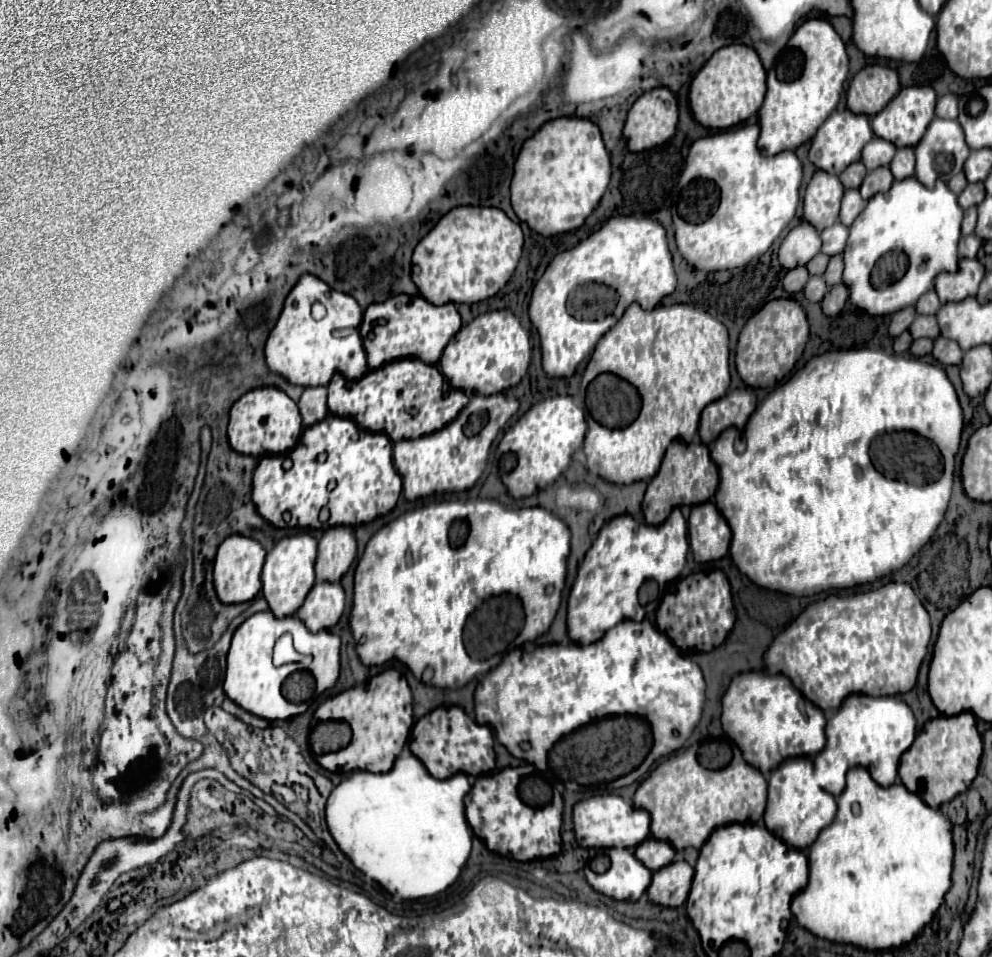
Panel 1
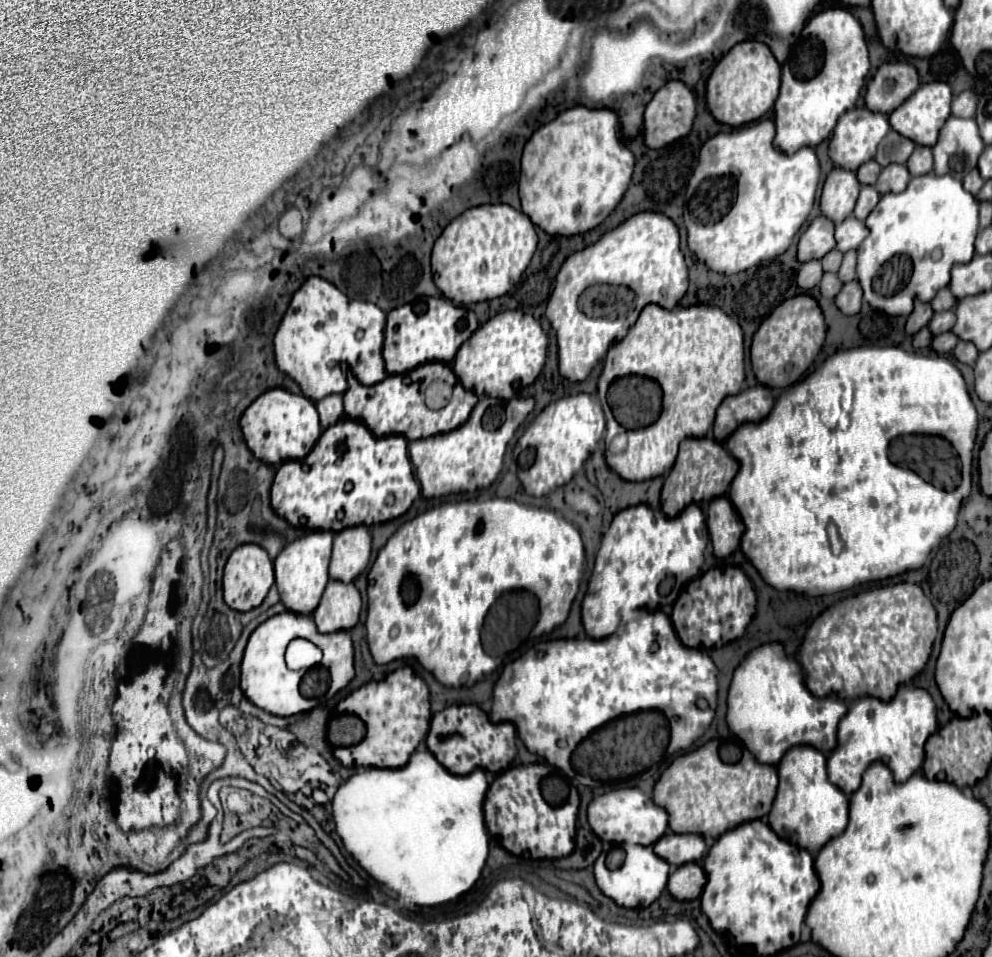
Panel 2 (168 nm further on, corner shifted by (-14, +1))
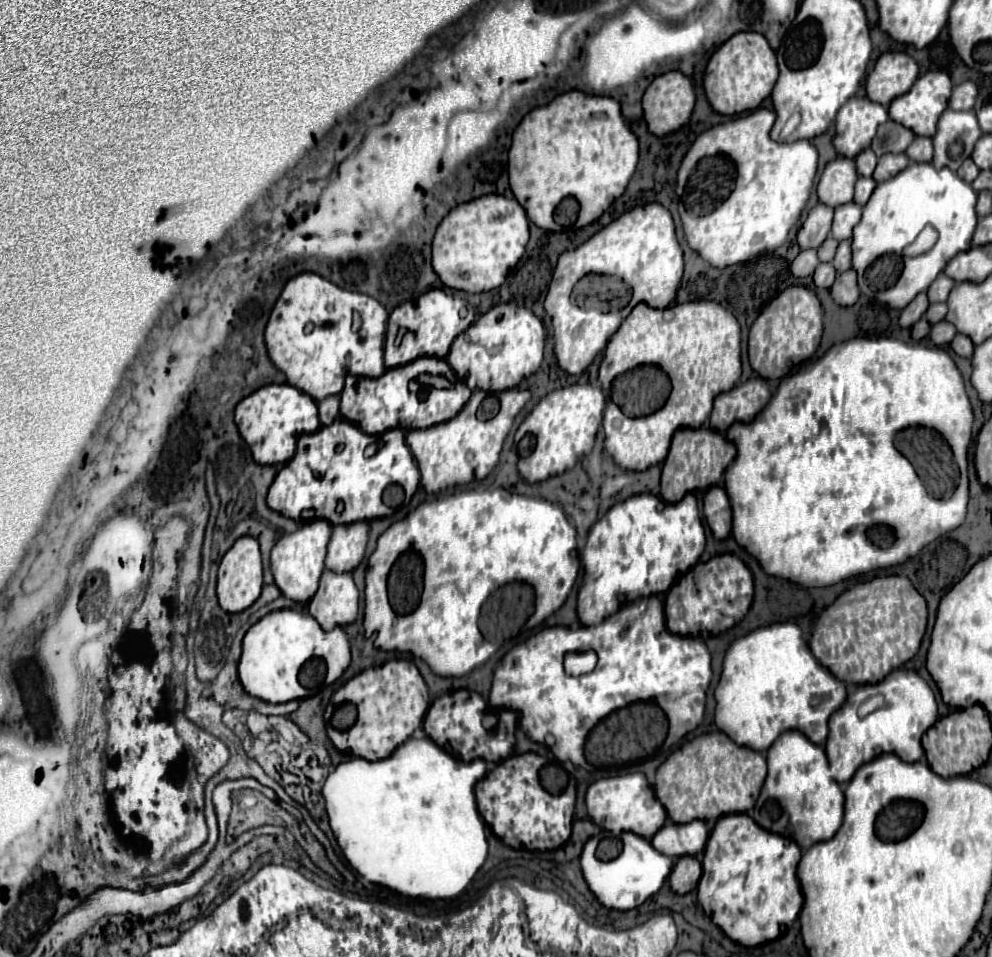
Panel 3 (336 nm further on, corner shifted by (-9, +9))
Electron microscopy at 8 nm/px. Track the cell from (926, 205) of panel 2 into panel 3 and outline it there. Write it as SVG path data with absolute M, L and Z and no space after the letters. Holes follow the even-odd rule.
M912 162L898 176L892 176L890 180L876 186L874 196L870 196L868 204L864 206L860 224L854 228L852 268L860 276L862 292L872 294L872 298L882 304L888 304L890 308L906 308L906 304L910 304L910 300L918 292L928 290L934 278L958 252L968 250L972 246L970 242L976 222L976 192L970 188L968 182L964 182L948 168L936 170L932 164ZM926 224L932 224L940 234L934 248L926 256L902 258L900 278L890 288L878 288L878 284L868 284L872 288L866 288L864 274L872 266L872 262L886 254L902 254L902 248L914 242L916 232L920 232Z

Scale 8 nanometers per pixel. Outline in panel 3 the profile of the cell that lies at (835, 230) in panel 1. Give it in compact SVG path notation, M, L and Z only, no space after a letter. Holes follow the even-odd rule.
M848 202L834 208L834 224L832 224L832 236L836 240L848 240L852 238L854 226L860 222L862 206Z

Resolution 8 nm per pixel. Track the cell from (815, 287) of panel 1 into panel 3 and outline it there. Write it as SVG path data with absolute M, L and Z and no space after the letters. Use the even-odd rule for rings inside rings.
M818 264L814 272L816 288L830 288L834 284L834 278L836 278L836 270L832 264Z

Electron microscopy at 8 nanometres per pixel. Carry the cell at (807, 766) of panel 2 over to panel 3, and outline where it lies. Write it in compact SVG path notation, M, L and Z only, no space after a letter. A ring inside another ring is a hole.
M786 730L768 748L766 762L768 776L752 814L756 824L774 834L792 838L802 850L808 850L816 842L830 840L842 824L844 792L830 776L824 748L806 740L798 730Z

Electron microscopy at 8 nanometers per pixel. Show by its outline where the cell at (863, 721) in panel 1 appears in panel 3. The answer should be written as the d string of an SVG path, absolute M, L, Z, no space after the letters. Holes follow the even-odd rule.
M898 668L892 670L884 680L858 688L854 694L846 698L846 704L842 704L842 708L838 708L834 716L830 716L828 722L830 732L824 748L834 780L846 784L862 764L874 760L884 752L894 752L902 756L902 760L906 762L918 762L924 756L920 738L936 722L936 718L936 698L930 686L914 670ZM876 694L884 696L884 706L866 718L858 718L858 706L866 698Z

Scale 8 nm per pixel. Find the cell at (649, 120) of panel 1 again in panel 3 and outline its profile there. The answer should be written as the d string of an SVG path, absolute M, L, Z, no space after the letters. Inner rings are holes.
M666 72L644 94L644 118L652 134L664 136L682 128L694 110L696 94L682 72Z

